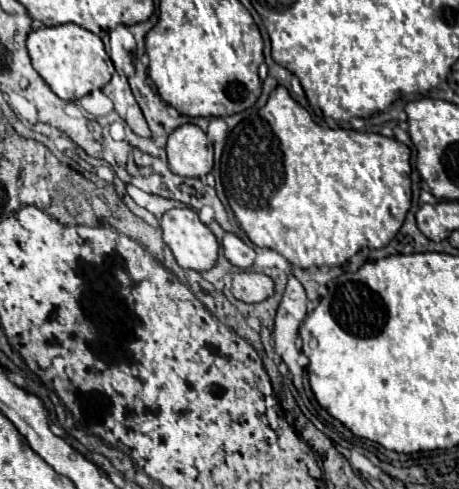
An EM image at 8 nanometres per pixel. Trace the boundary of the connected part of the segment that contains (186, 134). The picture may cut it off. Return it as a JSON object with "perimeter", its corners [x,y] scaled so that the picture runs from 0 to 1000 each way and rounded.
{"perimeter":[[[427,254],[388,258],[366,278],[362,315],[370,348],[388,360],[444,364],[462,348],[462,294]]]}

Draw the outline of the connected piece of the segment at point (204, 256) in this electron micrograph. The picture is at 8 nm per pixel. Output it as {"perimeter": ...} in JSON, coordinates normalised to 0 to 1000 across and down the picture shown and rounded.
{"perimeter":[[[375,425],[370,434],[362,434],[349,446],[349,462],[353,462],[353,474],[357,474],[357,495],[370,503],[383,536],[401,552],[449,556],[471,540],[479,499],[475,499],[471,483],[462,479],[462,470],[449,458],[436,454],[431,438],[418,425]]]}

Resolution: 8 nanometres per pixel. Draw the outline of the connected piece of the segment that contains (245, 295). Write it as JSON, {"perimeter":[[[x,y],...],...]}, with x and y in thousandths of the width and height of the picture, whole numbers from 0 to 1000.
{"perimeter":[[[519,556],[505,569],[501,597],[527,618],[571,618],[597,601],[597,573],[575,556]]]}

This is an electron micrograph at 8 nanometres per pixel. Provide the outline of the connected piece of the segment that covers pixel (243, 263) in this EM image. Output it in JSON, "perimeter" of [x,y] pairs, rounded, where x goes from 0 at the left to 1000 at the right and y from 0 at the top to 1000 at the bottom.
{"perimeter":[[[492,479],[488,495],[484,495],[484,507],[488,507],[492,528],[519,548],[545,548],[558,532],[553,507],[532,499],[514,479]]]}

